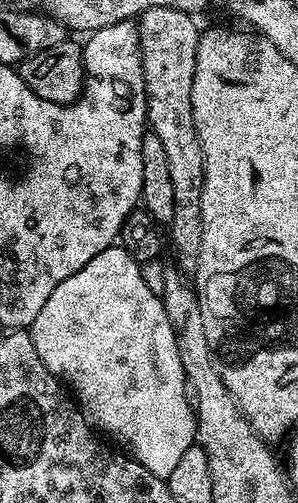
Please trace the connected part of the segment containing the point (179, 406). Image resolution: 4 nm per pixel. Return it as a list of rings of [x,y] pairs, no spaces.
[[[121,244],[108,246],[47,296],[47,304],[39,308],[31,333],[39,360],[43,360],[50,372],[68,387],[80,409],[87,412],[92,425],[102,435],[110,434],[105,436],[130,458],[143,464],[147,472],[167,480],[183,452],[195,445],[197,415],[184,395],[187,379],[179,360],[171,320],[167,320],[161,296],[147,288],[141,275],[141,263]]]

